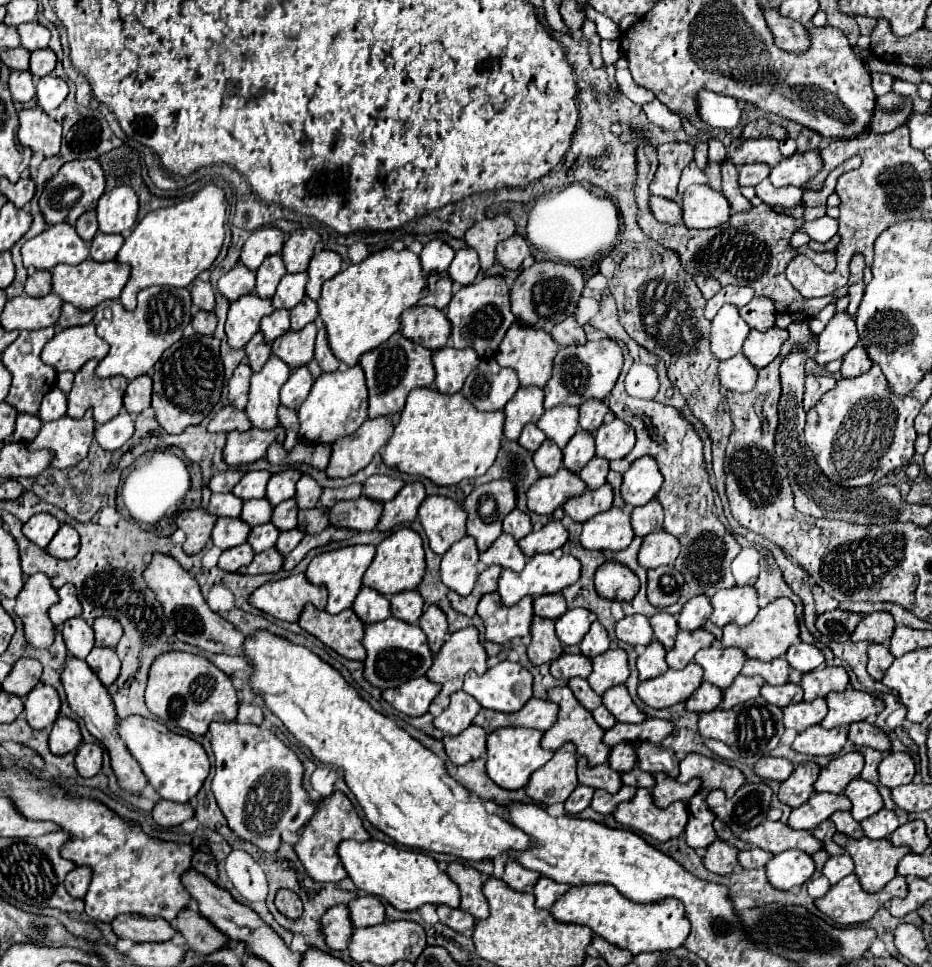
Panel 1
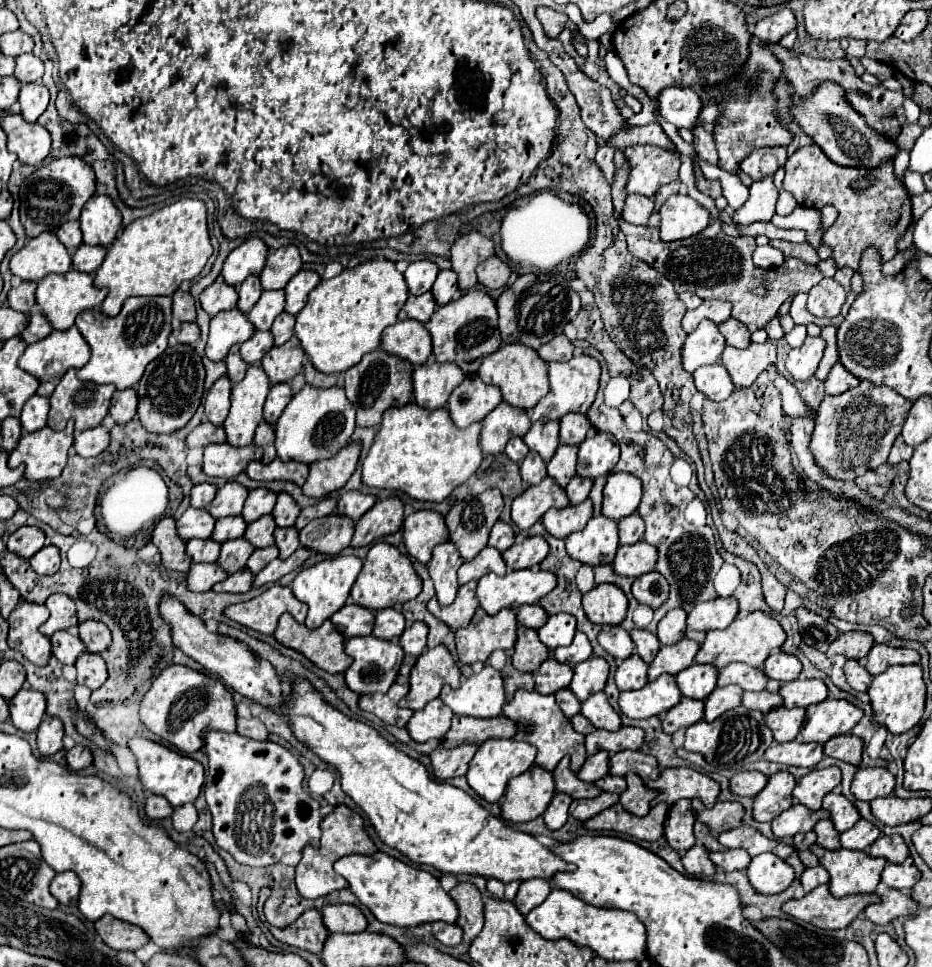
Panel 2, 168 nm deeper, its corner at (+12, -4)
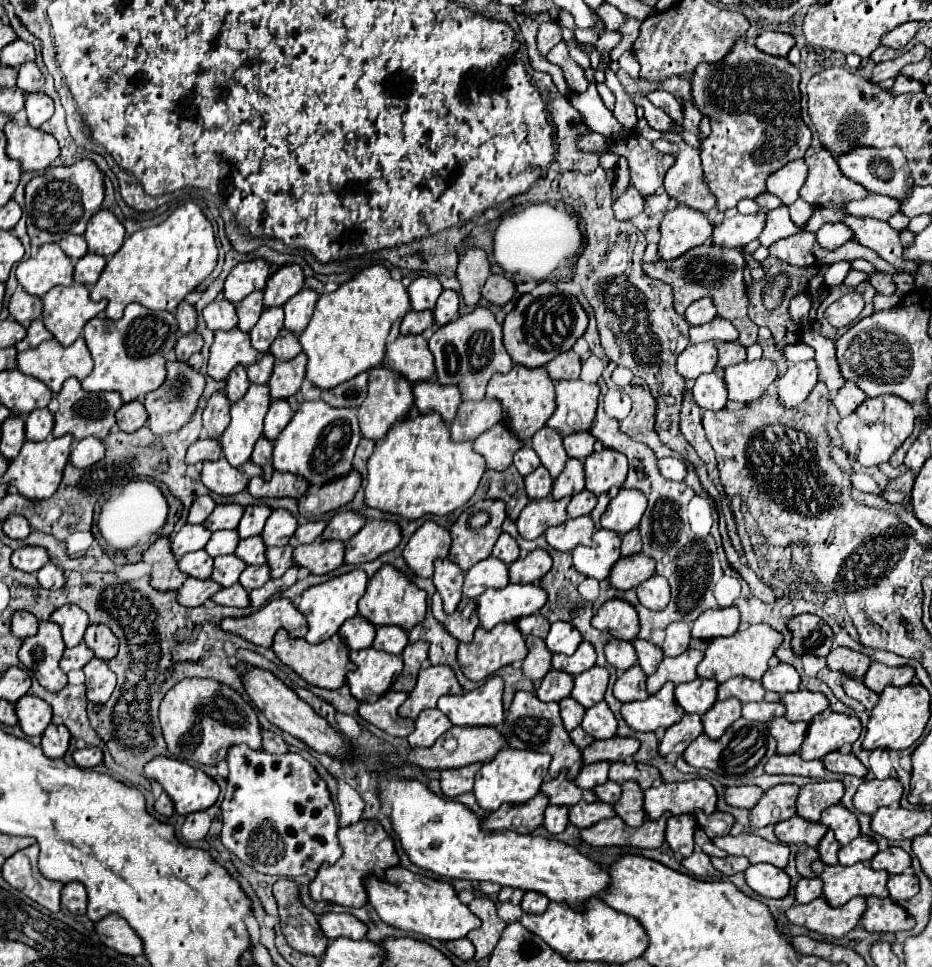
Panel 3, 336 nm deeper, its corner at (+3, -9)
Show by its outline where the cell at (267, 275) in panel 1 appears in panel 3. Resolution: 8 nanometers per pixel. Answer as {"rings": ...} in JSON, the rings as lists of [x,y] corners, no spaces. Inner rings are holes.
{"rings":[[[253,291],[243,301],[239,301],[235,307],[237,307],[237,317],[239,317],[237,327],[241,331],[251,331],[253,325],[259,321],[261,311],[263,311],[263,293]]]}

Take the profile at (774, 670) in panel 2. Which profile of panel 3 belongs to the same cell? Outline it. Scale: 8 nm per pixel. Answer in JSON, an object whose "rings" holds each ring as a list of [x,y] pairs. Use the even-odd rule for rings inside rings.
{"rings":[[[777,663],[775,667],[769,667],[761,677],[763,687],[775,693],[793,693],[799,689],[799,681],[801,681],[799,673],[795,671],[795,667],[787,663]]]}

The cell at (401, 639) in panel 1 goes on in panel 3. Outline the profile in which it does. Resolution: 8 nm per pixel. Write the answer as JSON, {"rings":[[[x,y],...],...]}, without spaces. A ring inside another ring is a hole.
{"rings":[[[373,647],[351,651],[349,659],[355,671],[349,671],[345,679],[357,701],[377,701],[391,689],[391,683],[403,669],[399,655],[389,655]]]}

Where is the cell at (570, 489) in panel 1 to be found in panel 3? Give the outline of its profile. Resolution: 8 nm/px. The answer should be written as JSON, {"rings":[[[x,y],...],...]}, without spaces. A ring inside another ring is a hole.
{"rings":[[[551,497],[531,501],[517,519],[517,529],[523,539],[535,539],[545,533],[545,529],[553,525],[561,525],[567,521],[567,503],[569,497],[561,501],[553,501]]]}

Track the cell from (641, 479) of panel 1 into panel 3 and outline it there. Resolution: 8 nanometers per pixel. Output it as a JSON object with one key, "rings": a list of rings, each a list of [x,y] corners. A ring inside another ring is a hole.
{"rings":[[[621,489],[615,499],[607,505],[607,511],[601,515],[601,527],[625,535],[635,529],[641,521],[641,515],[647,507],[647,499],[641,491]]]}

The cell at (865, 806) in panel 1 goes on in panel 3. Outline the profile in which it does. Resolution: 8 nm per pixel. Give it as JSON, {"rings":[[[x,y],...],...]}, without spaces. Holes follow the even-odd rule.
{"rings":[[[833,805],[833,807],[825,809],[821,813],[819,823],[835,833],[835,839],[841,847],[851,843],[855,837],[859,837],[857,817],[851,811],[847,811],[843,805]]]}

